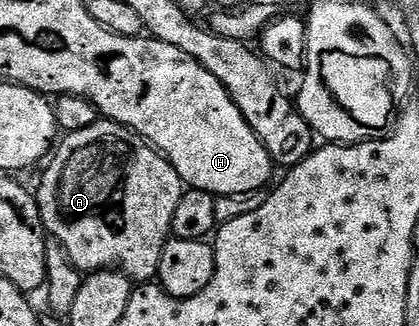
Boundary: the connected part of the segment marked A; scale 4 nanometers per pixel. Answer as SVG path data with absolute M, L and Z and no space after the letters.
M101 118L97 120L94 126L86 126L86 130L69 132L59 141L54 155L47 161L47 164L49 163L48 169L45 170L44 177L40 180L40 189L35 189L36 205L40 208L40 217L44 223L45 233L63 246L70 258L70 262L80 273L91 274L101 270L119 270L133 281L148 282L160 271L162 250L167 246L172 236L174 214L178 210L180 199L184 197L186 185L184 179L178 174L178 170L174 170L171 162L166 157L161 156L143 136L140 136L137 132L133 132L132 129L127 128L122 122L116 121L115 124L114 121L107 119Z

